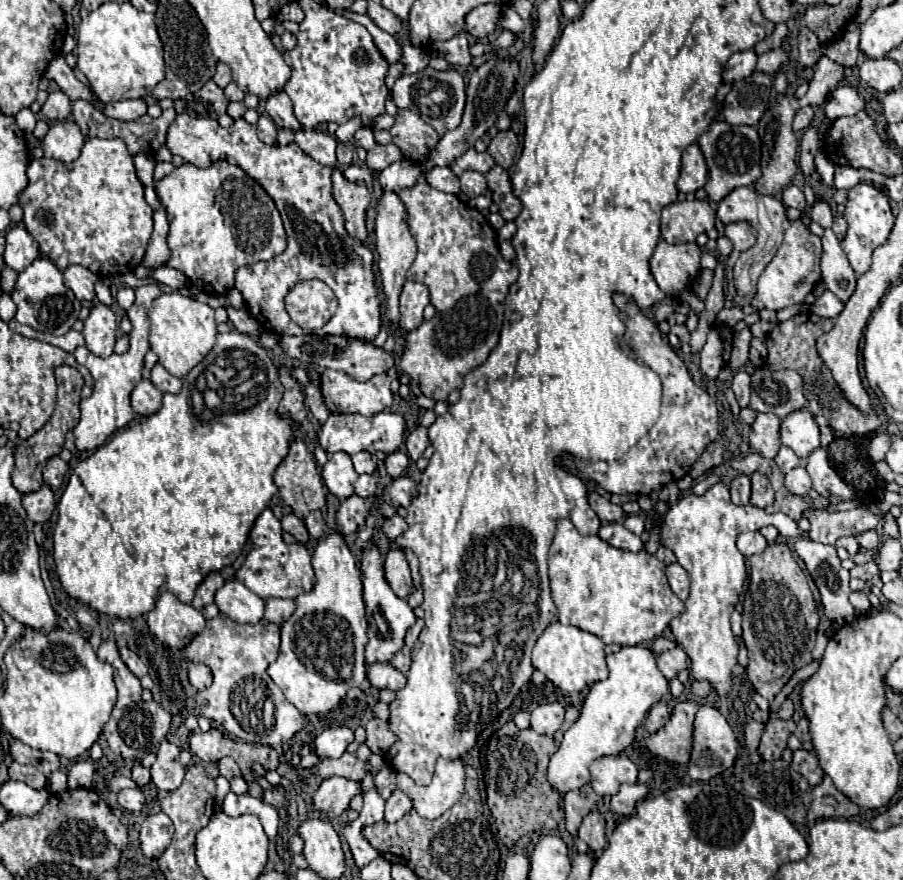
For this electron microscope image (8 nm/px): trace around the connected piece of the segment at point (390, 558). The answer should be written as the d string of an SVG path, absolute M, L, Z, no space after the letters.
M392 548L386 554L384 570L386 570L386 580L390 582L394 594L398 598L406 598L412 592L412 578L410 578L410 564L406 560L404 550Z

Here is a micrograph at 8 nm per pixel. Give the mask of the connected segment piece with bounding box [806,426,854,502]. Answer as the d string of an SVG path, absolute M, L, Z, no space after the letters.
M829 426L820 427L820 448L816 448L808 456L806 470L812 478L812 488L826 496L830 502L840 500L852 500L854 490L836 474L836 470L830 466L828 460L828 446L834 440L833 431Z

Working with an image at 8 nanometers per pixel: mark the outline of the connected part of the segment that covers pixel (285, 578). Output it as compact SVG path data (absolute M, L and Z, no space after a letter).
M266 508L254 528L252 528L252 550L246 556L246 562L236 572L236 578L254 594L260 598L296 598L304 592L312 590L314 584L314 570L310 566L310 552L304 548L300 554L290 554L288 544L282 540L282 526L280 520L272 514L270 508Z

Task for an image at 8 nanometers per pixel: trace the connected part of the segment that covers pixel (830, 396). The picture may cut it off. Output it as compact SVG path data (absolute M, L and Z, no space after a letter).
M802 312L792 316L786 322L780 322L766 338L766 346L768 346L768 358L766 358L766 366L770 370L796 370L800 376L804 376L804 386L806 386L806 400L808 400L808 408L814 416L824 416L832 430L840 436L852 436L852 434L868 434L874 432L880 426L878 416L866 416L860 410L854 410L854 406L850 406L850 402L846 402L846 398L842 398L842 390L838 390L830 370L824 366L824 362L820 360L818 352L816 352L816 340L826 334L832 328L832 322L826 318L820 318L816 314L810 312Z

